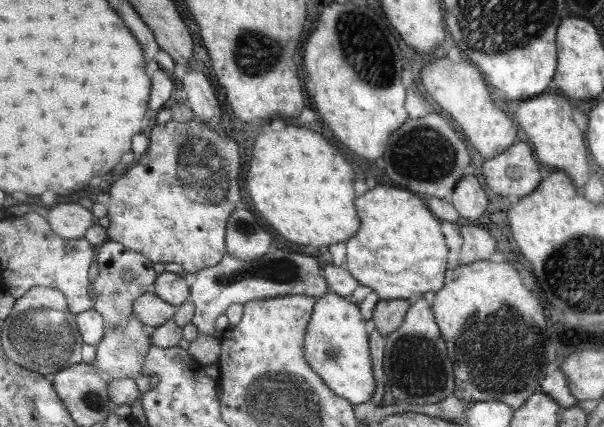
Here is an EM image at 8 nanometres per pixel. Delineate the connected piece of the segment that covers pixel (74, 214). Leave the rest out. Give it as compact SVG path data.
M50 204L50 212L47 214L52 228L69 240L84 238L94 219L92 212L80 204Z

